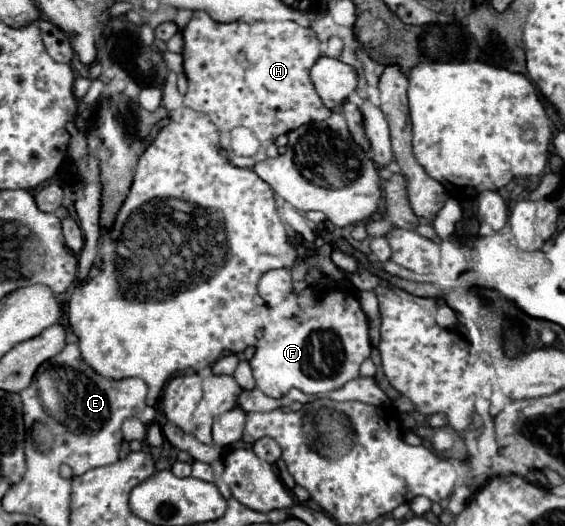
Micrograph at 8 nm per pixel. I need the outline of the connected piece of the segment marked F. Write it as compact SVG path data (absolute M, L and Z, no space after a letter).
M336 289L322 297L322 313L294 325L288 333L266 333L256 343L256 355L250 359L256 387L274 399L284 397L292 387L304 393L330 393L350 379L358 377L364 359L370 357L368 319L356 297Z

